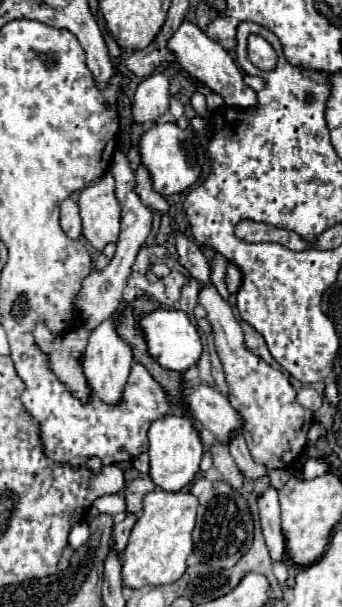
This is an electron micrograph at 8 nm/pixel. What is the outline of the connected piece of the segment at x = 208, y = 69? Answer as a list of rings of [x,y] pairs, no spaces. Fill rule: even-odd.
[[[183,21],[179,25],[179,29],[173,33],[173,37],[167,41],[167,49],[175,55],[175,59],[191,73],[195,75],[199,81],[203,81],[205,85],[211,87],[213,93],[219,93],[227,105],[231,107],[253,107],[257,103],[257,95],[253,89],[249,89],[243,83],[243,73],[241,69],[235,65],[235,61],[231,59],[231,55],[213,39],[209,39],[195,23],[191,21]]]

